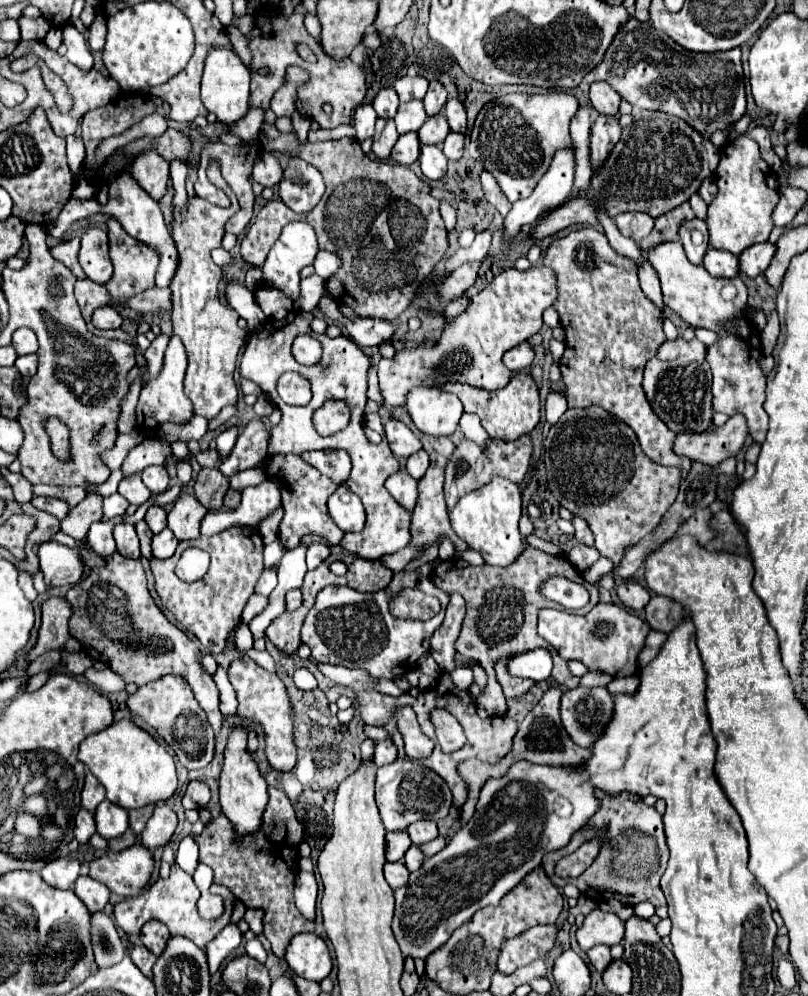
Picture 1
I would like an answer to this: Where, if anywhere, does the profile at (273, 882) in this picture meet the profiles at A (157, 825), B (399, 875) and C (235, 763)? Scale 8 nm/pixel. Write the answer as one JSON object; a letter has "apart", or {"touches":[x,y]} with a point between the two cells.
{"A":"apart","B":"apart","C":{"touches":[261,818]}}

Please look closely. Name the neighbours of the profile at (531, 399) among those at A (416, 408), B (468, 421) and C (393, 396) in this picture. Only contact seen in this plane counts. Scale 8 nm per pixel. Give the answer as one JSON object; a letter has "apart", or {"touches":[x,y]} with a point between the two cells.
{"A":{"touches":[452,393]},"B":{"touches":[480,421]},"C":{"touches":[476,385]}}

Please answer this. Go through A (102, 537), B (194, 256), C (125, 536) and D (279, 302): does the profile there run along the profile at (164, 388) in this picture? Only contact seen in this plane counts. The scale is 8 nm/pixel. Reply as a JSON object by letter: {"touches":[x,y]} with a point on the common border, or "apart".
{"A":"apart","B":{"touches":[185,372]},"C":"apart","D":"apart"}

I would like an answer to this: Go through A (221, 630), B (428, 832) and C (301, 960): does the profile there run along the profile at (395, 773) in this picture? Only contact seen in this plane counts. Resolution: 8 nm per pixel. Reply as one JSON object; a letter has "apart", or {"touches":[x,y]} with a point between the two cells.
{"A":"apart","B":{"touches":[419,820]},"C":"apart"}

